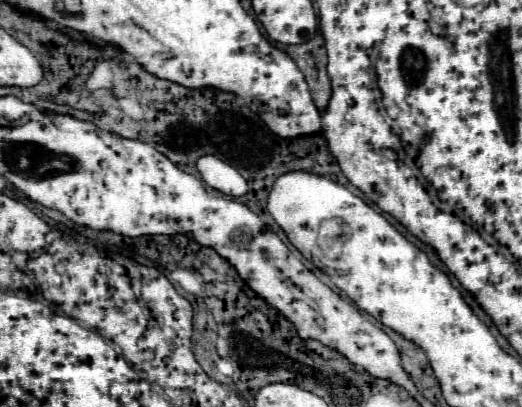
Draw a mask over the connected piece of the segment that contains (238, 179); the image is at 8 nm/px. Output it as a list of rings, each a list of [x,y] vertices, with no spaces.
[[[202,156],[198,160],[198,172],[208,186],[220,190],[226,196],[239,198],[248,192],[248,183],[236,166],[222,162],[214,156]]]

